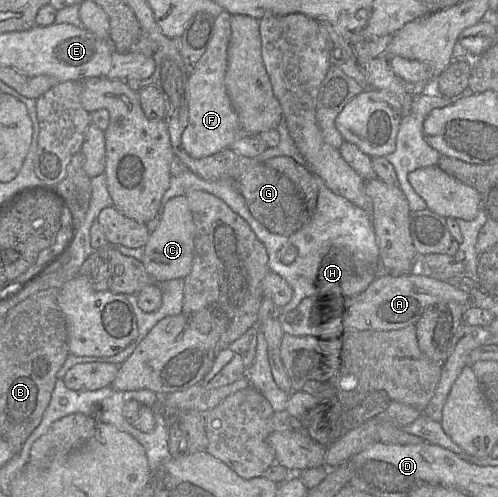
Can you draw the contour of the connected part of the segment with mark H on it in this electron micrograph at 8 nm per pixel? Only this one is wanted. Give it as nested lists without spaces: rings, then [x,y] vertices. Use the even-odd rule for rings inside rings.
[[[188,169],[178,175],[170,176],[169,188],[161,199],[157,214],[146,224],[147,229],[150,233],[154,231],[165,204],[171,198],[183,196],[188,190],[206,191],[223,200],[247,222],[267,251],[269,271],[280,275],[292,289],[291,300],[281,307],[282,313],[293,310],[304,298],[357,297],[366,291],[376,278],[375,269],[379,262],[379,249],[371,215],[346,198],[335,194],[318,173],[314,174],[318,184],[316,207],[309,214],[306,224],[288,236],[270,232],[252,216],[244,197],[232,179],[204,180]],[[290,245],[297,249],[297,257],[291,264],[285,265],[281,262],[279,253],[283,247]]]

